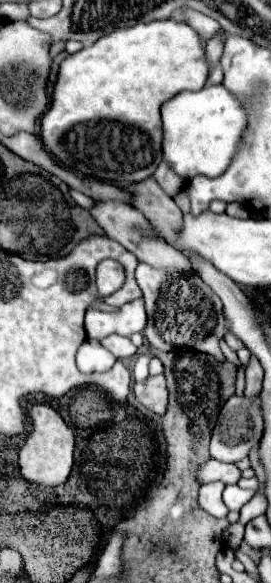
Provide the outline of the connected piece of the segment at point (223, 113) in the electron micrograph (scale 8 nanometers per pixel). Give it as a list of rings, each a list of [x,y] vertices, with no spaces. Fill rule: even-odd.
[[[206,85],[200,91],[182,91],[168,99],[162,109],[164,145],[162,157],[176,175],[190,181],[196,175],[218,177],[226,171],[240,145],[242,131],[246,129],[246,113],[240,101],[222,85]]]

